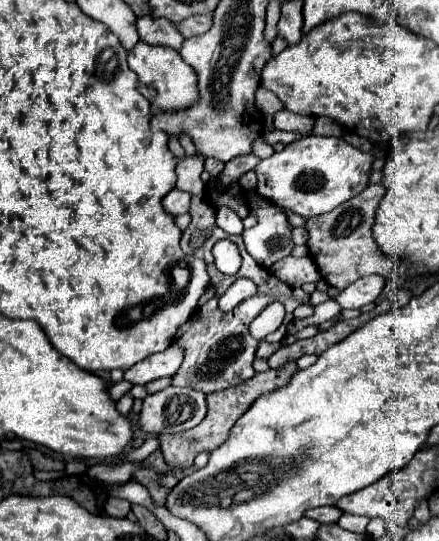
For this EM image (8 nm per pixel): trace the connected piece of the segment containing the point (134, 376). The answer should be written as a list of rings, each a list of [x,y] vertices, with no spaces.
[[[169,346],[165,352],[153,354],[137,364],[133,364],[129,370],[125,370],[125,380],[133,384],[149,384],[163,376],[173,376],[181,366],[183,352],[181,348]]]

